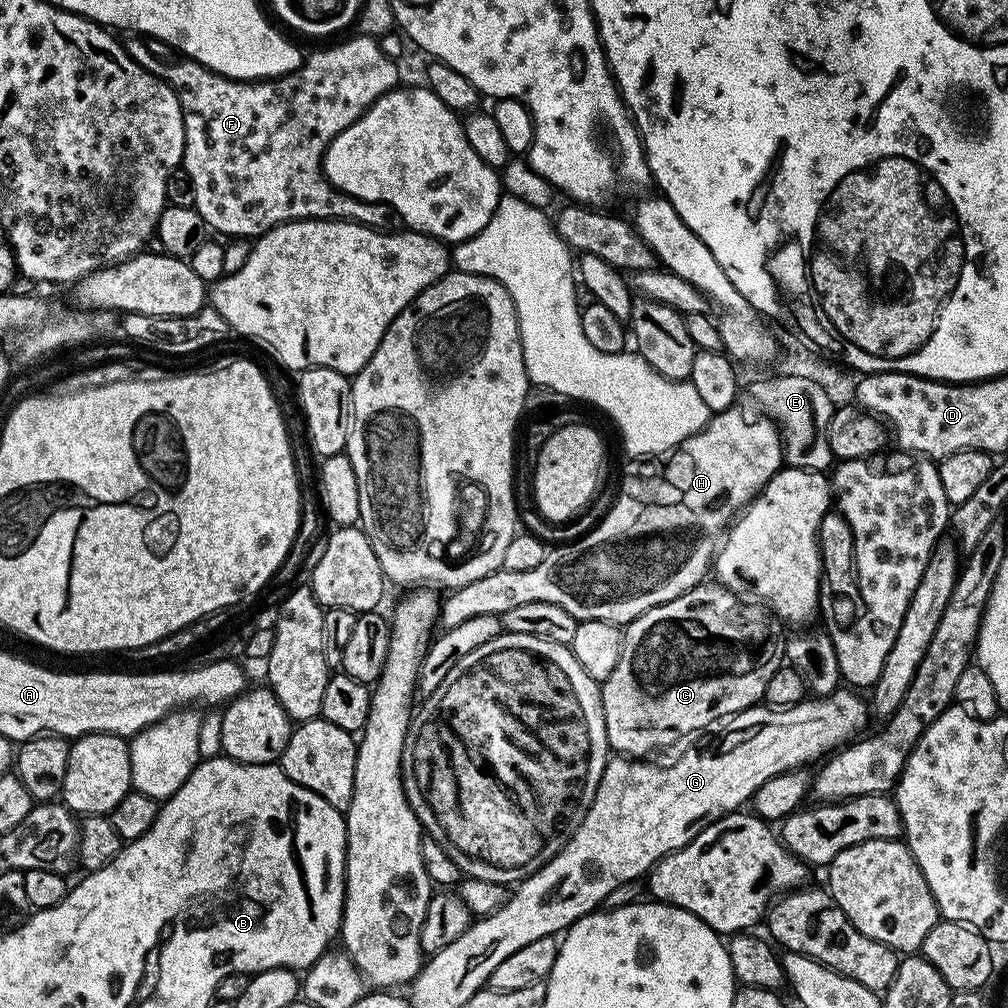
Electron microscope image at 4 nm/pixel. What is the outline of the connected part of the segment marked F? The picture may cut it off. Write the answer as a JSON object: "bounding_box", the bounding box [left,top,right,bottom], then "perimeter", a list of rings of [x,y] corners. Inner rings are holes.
{"bounding_box":[127,34,401,238],"perimeter":[[[354,34],[349,40],[342,41],[341,44],[320,48],[317,52],[310,53],[309,56],[307,53],[303,57],[300,67],[294,69],[290,74],[278,76],[275,80],[254,81],[231,80],[225,76],[219,76],[217,72],[203,68],[198,61],[187,58],[176,58],[173,64],[163,64],[154,53],[148,52],[147,46],[143,43],[147,44],[140,38],[132,38],[132,41],[127,41],[128,54],[134,62],[143,66],[145,72],[159,76],[178,94],[178,102],[182,106],[182,122],[184,123],[182,172],[188,175],[188,180],[192,183],[193,201],[191,200],[191,203],[196,212],[202,214],[205,224],[213,233],[221,232],[221,234],[216,234],[224,238],[255,238],[271,230],[275,224],[284,224],[287,220],[352,220],[355,224],[365,224],[367,228],[381,230],[396,230],[401,227],[400,215],[388,204],[371,204],[369,200],[359,200],[353,196],[347,196],[344,192],[338,191],[324,176],[324,155],[330,142],[334,142],[334,138],[338,138],[338,134],[342,134],[342,130],[346,130],[346,126],[353,124],[375,100],[382,98],[387,92],[397,87],[399,80],[396,79],[400,76],[399,70],[396,69],[399,68],[397,61],[386,58],[386,54],[382,54],[379,39]]]}

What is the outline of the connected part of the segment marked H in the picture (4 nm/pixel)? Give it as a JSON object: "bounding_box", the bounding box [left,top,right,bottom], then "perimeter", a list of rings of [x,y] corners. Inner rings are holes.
{"bounding_box":[442,406,784,628],"perimeter":[[[733,406],[709,415],[708,425],[701,432],[686,438],[663,458],[633,463],[636,465],[625,474],[620,493],[604,521],[581,540],[561,548],[553,547],[534,570],[501,568],[486,578],[478,578],[478,582],[449,591],[448,598],[442,602],[443,627],[453,628],[482,614],[503,617],[504,613],[514,610],[514,606],[526,606],[526,602],[550,602],[562,606],[562,610],[577,622],[597,620],[626,626],[646,610],[670,602],[686,594],[686,590],[705,583],[707,576],[704,575],[707,572],[709,575],[713,567],[718,541],[737,513],[768,485],[770,478],[774,478],[784,464],[784,445],[780,442],[776,424],[755,407],[740,407]]]}

